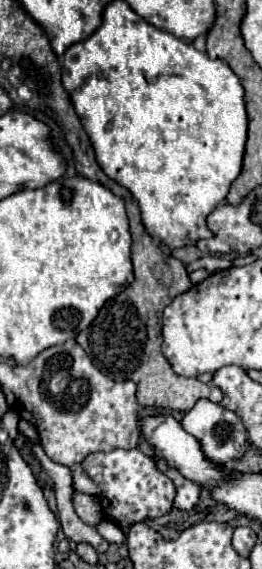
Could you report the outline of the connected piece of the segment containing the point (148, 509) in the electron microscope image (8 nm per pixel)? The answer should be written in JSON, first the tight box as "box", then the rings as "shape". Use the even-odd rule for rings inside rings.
{"box":[83,448,175,526],"shape":[[[137,448],[131,450],[111,450],[111,452],[99,452],[91,454],[83,462],[85,472],[103,488],[103,514],[107,520],[119,522],[119,526],[131,526],[135,522],[163,516],[171,510],[173,498],[175,498],[175,486],[173,482],[161,474],[153,460],[147,458]]]}

